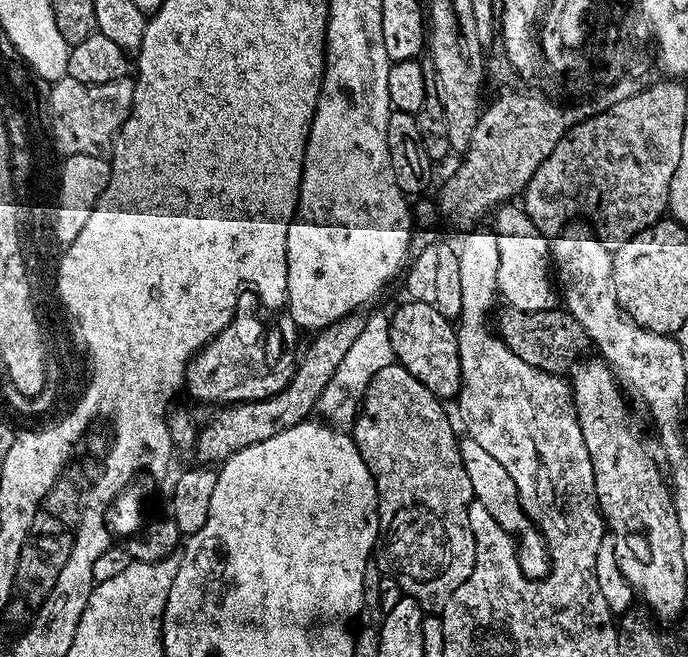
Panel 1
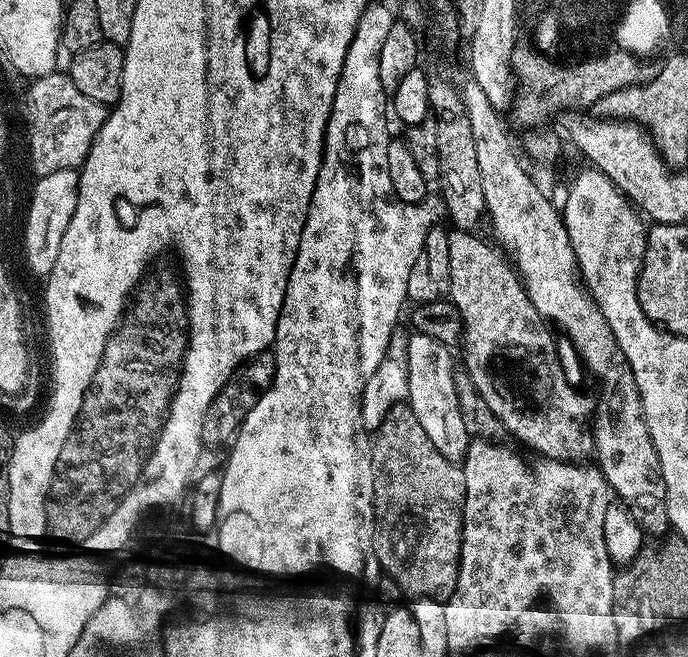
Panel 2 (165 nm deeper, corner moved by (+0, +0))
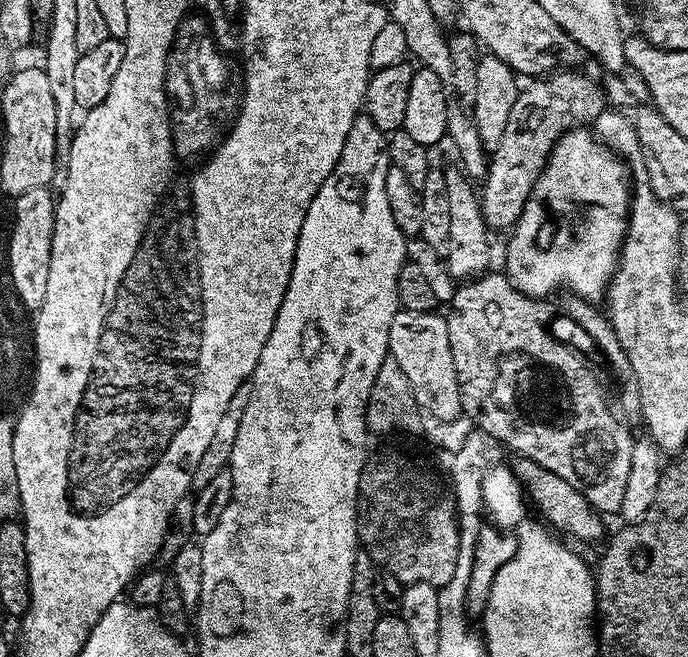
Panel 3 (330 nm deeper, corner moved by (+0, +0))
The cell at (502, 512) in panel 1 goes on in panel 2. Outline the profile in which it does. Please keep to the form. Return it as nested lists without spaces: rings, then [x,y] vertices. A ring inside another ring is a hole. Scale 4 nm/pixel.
[[[413,331],[408,337],[408,398],[407,405],[414,418],[426,430],[426,438],[434,442],[438,454],[451,464],[460,464],[468,453],[470,437],[466,422],[462,422],[462,410],[456,389],[457,365],[452,365],[453,349],[426,334]]]

